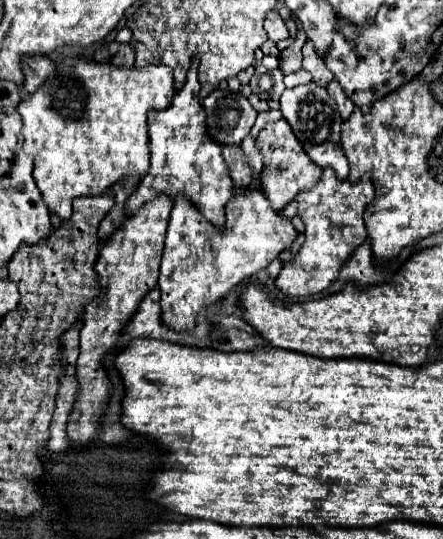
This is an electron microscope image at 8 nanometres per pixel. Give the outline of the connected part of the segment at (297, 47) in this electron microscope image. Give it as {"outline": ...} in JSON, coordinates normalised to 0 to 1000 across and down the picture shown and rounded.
{"outline":[[[684,58],[670,61],[666,76],[657,87],[648,87],[634,102],[630,102],[630,128],[648,139],[648,135],[666,135],[679,128],[679,87],[688,83],[693,69]]]}

